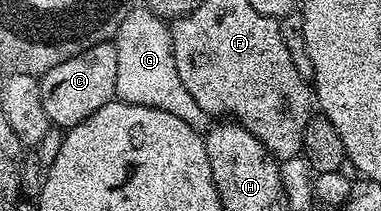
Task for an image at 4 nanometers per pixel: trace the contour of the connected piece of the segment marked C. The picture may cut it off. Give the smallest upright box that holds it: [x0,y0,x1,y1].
[38,41,116,131]

